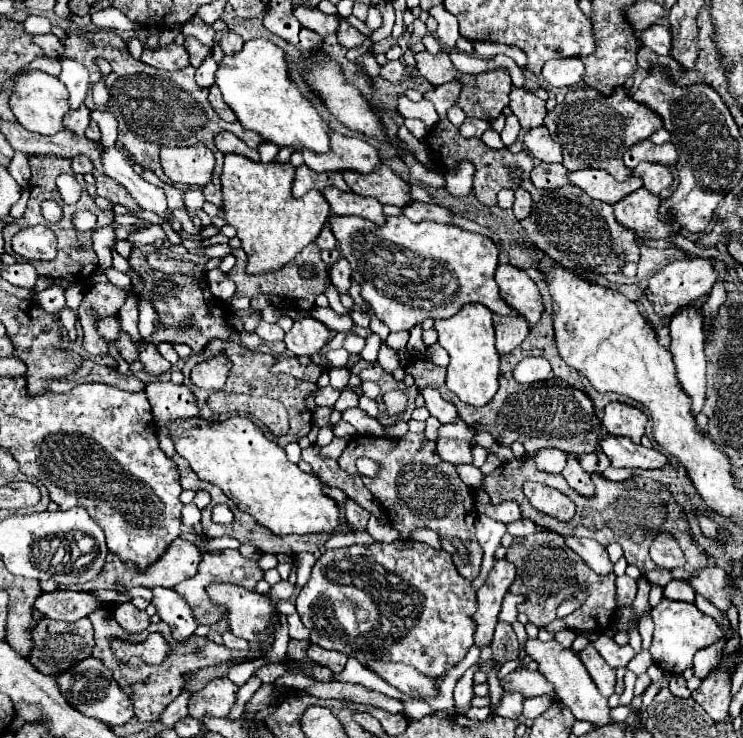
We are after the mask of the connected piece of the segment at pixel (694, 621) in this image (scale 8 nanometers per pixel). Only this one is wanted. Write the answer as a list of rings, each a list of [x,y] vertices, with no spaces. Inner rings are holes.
[[[663,599],[653,611],[653,643],[651,643],[651,655],[655,659],[655,663],[665,671],[665,673],[675,673],[681,675],[685,669],[691,669],[691,661],[693,655],[703,649],[713,645],[715,641],[727,637],[727,631],[709,615],[703,615],[693,603],[685,603],[685,601],[669,601]]]

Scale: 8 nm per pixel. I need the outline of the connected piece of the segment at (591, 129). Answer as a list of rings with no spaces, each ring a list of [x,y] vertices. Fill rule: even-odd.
[[[577,87],[569,89],[565,101],[547,113],[545,127],[549,129],[551,139],[563,149],[563,165],[567,171],[593,167],[611,173],[617,181],[623,181],[627,175],[631,175],[631,171],[619,167],[621,155],[663,125],[655,113],[645,109],[645,105],[637,105],[637,101],[633,101],[623,87],[615,87],[607,97],[597,89]]]

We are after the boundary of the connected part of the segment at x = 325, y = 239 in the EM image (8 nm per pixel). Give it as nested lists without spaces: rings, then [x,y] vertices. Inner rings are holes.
[[[325,225],[319,233],[319,237],[315,239],[315,243],[319,245],[319,249],[335,249],[337,241],[333,241],[333,233],[329,233],[329,225]]]

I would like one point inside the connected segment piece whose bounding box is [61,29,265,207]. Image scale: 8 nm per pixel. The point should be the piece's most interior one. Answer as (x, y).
(152, 107)

